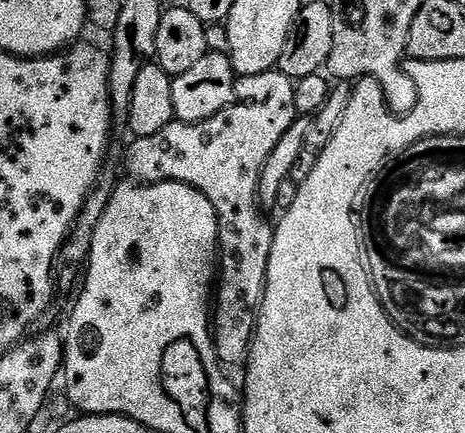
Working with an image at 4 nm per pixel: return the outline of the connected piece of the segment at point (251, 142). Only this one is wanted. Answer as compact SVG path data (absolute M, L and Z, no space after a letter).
M279 70L272 72L264 72L263 74L255 74L254 76L242 76L237 82L237 91L230 107L224 108L219 114L215 114L211 118L207 118L198 124L188 124L182 120L174 119L173 123L163 126L163 130L159 130L159 134L151 134L150 136L138 136L132 142L129 148L129 172L134 181L144 182L146 184L164 184L166 180L173 180L176 184L186 184L195 190L199 190L199 194L203 194L203 198L207 198L207 202L211 202L211 206L215 206L215 214L217 215L217 247L219 249L219 271L215 276L215 303L211 308L211 331L213 334L213 345L217 351L217 358L222 365L229 364L244 365L249 358L249 348L253 345L255 335L255 312L254 309L261 303L262 297L265 296L265 278L267 276L267 262L271 258L271 246L273 245L274 225L269 224L266 213L261 207L260 200L257 199L257 191L259 190L259 178L263 170L263 162L267 162L267 154L271 154L271 150L275 150L275 145L279 143L279 138L283 138L283 134L287 130L287 126L291 126L291 122L298 117L295 110L295 90L293 89L294 81L288 80L286 76Z

